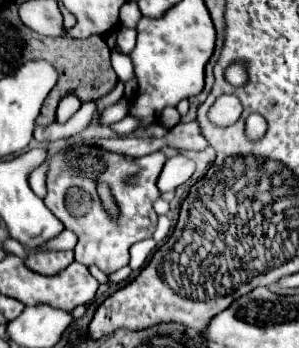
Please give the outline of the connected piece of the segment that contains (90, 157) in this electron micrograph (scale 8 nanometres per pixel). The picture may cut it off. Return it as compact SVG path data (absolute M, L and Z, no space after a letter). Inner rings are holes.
M80 144L64 150L48 150L48 174L46 188L48 194L44 204L50 212L78 236L74 248L76 260L84 266L98 266L104 274L112 274L128 264L130 246L138 240L150 238L156 228L156 212L152 204L158 200L160 190L156 186L158 176L166 156L162 152L152 152L142 158L132 158L120 152L108 152L98 146ZM108 184L118 206L116 216L108 216L104 208L98 186Z

